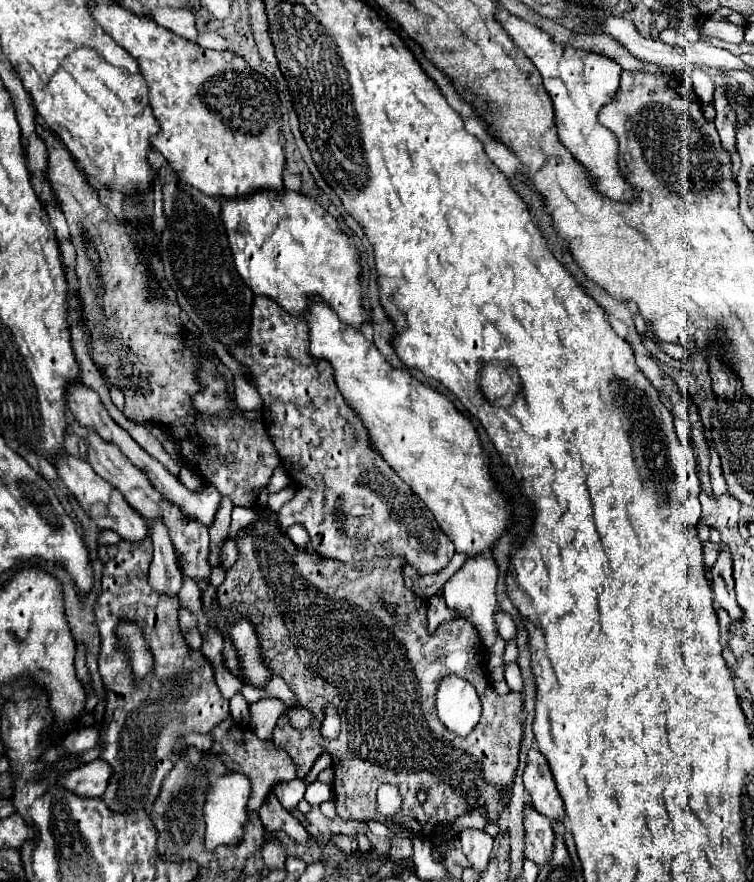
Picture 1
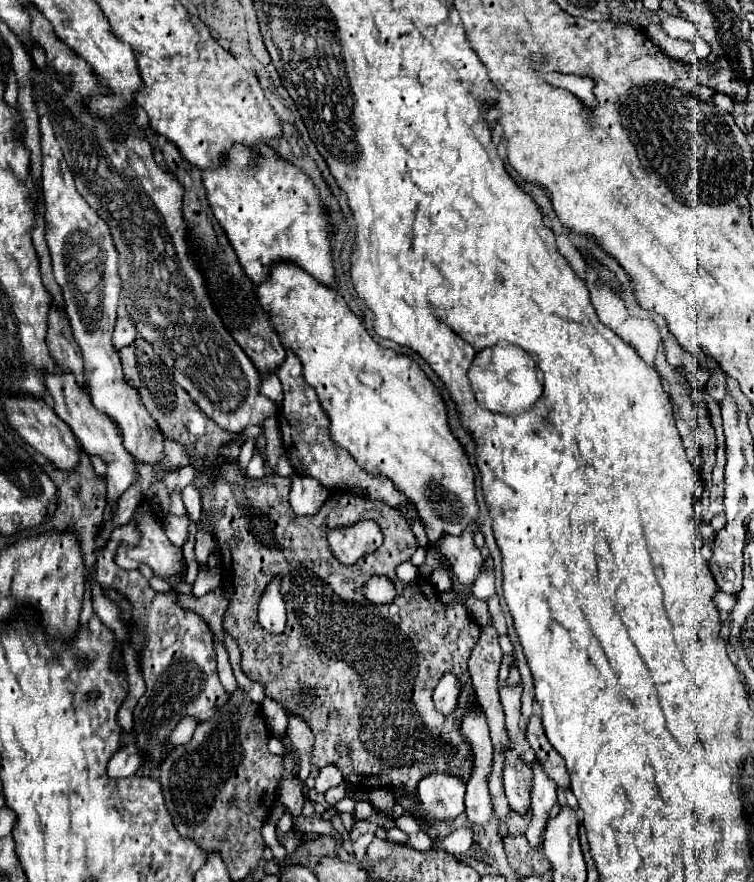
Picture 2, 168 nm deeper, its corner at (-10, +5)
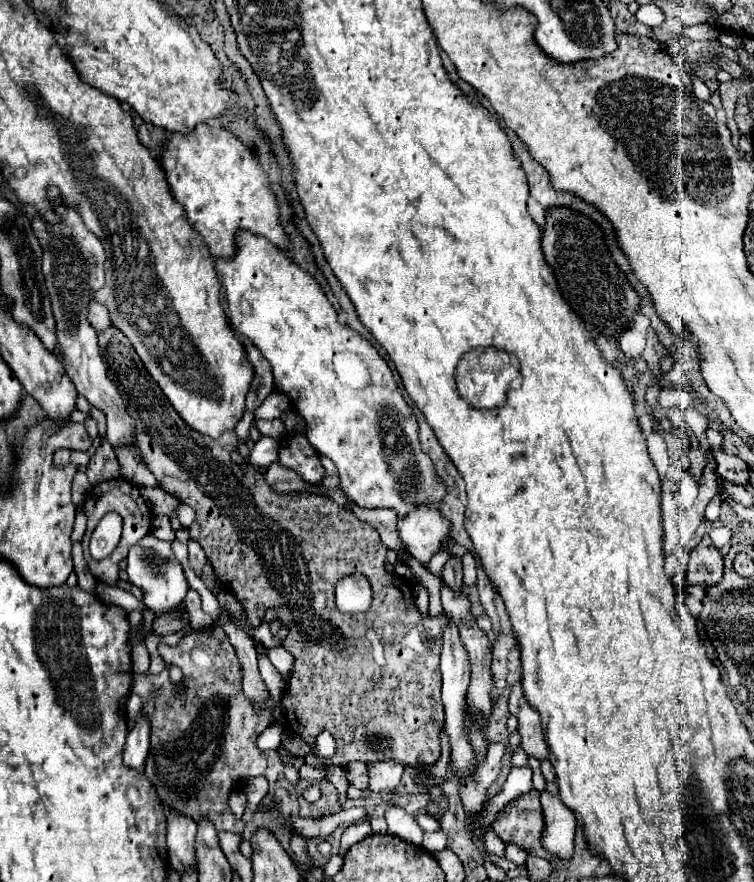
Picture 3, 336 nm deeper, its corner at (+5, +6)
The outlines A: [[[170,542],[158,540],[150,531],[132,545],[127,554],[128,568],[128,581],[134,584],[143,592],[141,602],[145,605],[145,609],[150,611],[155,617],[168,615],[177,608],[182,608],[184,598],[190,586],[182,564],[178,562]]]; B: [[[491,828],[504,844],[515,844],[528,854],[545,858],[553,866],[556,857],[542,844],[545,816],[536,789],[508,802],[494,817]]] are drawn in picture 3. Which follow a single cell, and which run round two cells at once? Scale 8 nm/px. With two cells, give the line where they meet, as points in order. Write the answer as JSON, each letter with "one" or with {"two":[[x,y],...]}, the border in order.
{"A":"one","B":"one"}

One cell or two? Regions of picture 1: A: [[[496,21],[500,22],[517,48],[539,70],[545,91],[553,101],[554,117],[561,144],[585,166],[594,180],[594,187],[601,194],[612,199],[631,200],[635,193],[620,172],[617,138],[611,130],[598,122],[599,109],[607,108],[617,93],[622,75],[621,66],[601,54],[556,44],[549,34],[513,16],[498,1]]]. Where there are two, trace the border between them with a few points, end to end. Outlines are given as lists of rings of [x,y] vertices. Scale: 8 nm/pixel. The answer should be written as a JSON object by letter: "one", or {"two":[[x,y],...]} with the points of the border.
{"A":"one"}

